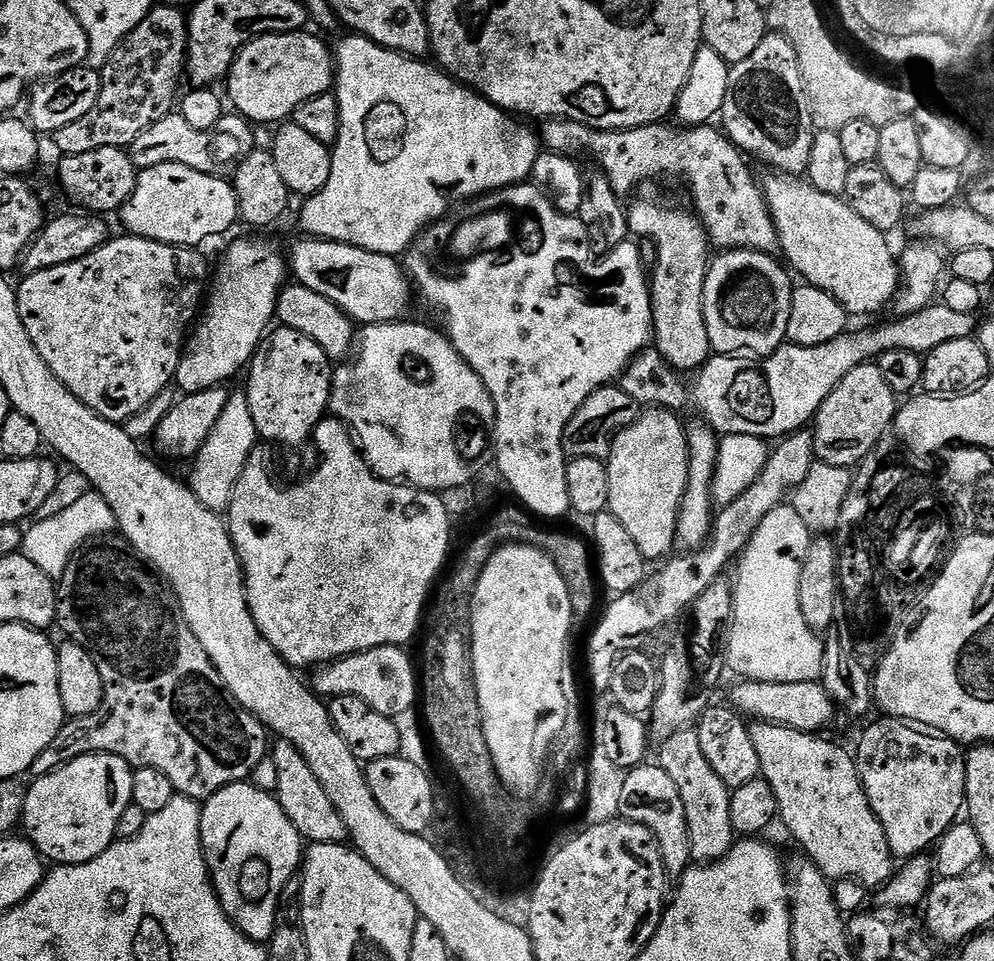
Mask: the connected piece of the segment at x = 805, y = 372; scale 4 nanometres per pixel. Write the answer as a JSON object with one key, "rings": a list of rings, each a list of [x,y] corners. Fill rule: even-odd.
{"rings":[[[934,302],[922,310],[909,316],[896,316],[889,324],[876,324],[873,328],[860,328],[857,332],[846,330],[838,338],[824,340],[820,344],[798,344],[785,342],[769,356],[763,357],[759,362],[743,355],[721,356],[713,354],[701,368],[697,368],[691,377],[692,388],[687,384],[685,377],[675,368],[668,365],[657,352],[655,347],[649,346],[630,361],[624,375],[618,381],[618,387],[626,390],[630,398],[634,398],[645,409],[667,408],[669,412],[683,413],[683,408],[693,404],[701,421],[707,424],[713,432],[721,437],[726,435],[754,435],[763,438],[787,438],[793,432],[807,429],[815,421],[816,412],[830,398],[834,386],[854,370],[859,364],[870,364],[880,359],[882,354],[890,350],[910,350],[927,354],[938,350],[942,342],[958,342],[970,340],[977,335],[978,320],[973,314],[961,314],[959,310],[950,310],[942,302]]]}

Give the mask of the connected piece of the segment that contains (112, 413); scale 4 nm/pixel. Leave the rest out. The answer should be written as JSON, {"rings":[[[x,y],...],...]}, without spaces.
{"rings":[[[120,234],[120,237],[109,239],[98,250],[78,258],[78,262],[66,262],[62,266],[54,266],[50,270],[42,270],[25,275],[24,281],[16,288],[18,314],[22,314],[22,326],[26,326],[26,334],[30,334],[30,342],[34,342],[34,350],[42,354],[42,362],[50,366],[54,378],[70,390],[90,410],[94,410],[102,418],[113,420],[115,424],[123,425],[134,414],[138,414],[147,406],[158,393],[165,391],[175,381],[180,354],[186,343],[186,333],[193,327],[198,313],[202,308],[202,301],[206,296],[206,285],[210,280],[210,264],[199,256],[196,248],[186,248],[174,244],[163,244],[157,240],[147,240],[141,236]]]}

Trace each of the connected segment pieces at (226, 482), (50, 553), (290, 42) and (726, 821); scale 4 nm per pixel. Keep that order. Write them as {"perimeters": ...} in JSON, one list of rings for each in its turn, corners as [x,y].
{"perimeters":[[[[229,395],[226,410],[222,410],[222,418],[218,418],[218,426],[214,426],[214,430],[210,430],[210,438],[206,438],[202,450],[190,464],[192,467],[191,490],[198,498],[198,502],[202,502],[202,506],[206,506],[206,510],[217,514],[227,513],[234,494],[234,486],[238,486],[238,478],[242,474],[250,454],[257,446],[258,437],[254,418],[250,418],[247,395]]],[[[91,495],[78,497],[73,504],[66,505],[61,512],[56,512],[45,520],[37,519],[31,525],[33,528],[24,532],[22,555],[30,558],[30,562],[34,562],[34,566],[38,566],[38,570],[42,570],[42,574],[52,580],[59,582],[64,577],[64,571],[72,556],[88,541],[95,536],[106,536],[117,531],[114,510],[110,510],[103,496]]],[[[308,30],[299,32],[272,32],[269,36],[256,36],[236,56],[232,69],[228,71],[227,99],[237,113],[256,126],[276,126],[287,121],[302,102],[310,102],[310,98],[318,98],[318,94],[332,92],[336,82],[336,62],[333,49],[324,40],[311,36]]],[[[696,731],[676,732],[670,738],[659,741],[658,748],[660,748],[659,766],[662,770],[666,770],[666,774],[670,774],[674,786],[678,786],[678,794],[682,797],[682,807],[686,809],[686,830],[690,834],[693,861],[703,866],[711,864],[713,860],[721,860],[734,843],[734,833],[730,826],[730,789],[726,786],[726,782],[722,782],[722,778],[718,778],[718,774],[714,774],[714,770],[706,762]]]]}

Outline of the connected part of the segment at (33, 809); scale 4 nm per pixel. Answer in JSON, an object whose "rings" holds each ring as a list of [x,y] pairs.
{"rings":[[[94,752],[91,756],[83,756],[82,758],[78,758],[77,760],[72,760],[69,764],[64,764],[60,768],[56,768],[50,774],[46,774],[45,776],[37,776],[31,782],[32,785],[27,785],[25,794],[24,794],[24,815],[22,817],[22,829],[24,828],[23,835],[27,837],[27,839],[31,840],[32,845],[36,847],[37,850],[40,851],[40,855],[44,857],[45,861],[51,862],[53,865],[57,864],[81,864],[82,862],[90,862],[94,858],[98,858],[106,849],[108,849],[116,840],[116,831],[118,830],[118,818],[122,818],[122,810],[126,810],[126,806],[132,803],[132,774],[133,767],[131,764],[128,764],[122,758],[118,758],[117,756],[111,756],[110,754],[106,754],[105,752]]]}

